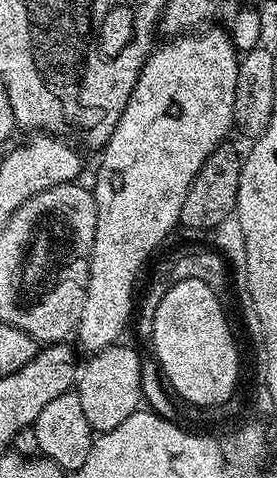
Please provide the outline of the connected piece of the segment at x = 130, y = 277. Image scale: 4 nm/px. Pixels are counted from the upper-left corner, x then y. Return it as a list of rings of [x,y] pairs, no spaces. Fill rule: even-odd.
[[[211,24],[206,28],[196,29],[194,32],[188,32],[167,40],[164,46],[156,45],[151,53],[147,55],[141,72],[137,76],[137,84],[121,112],[121,120],[117,120],[117,128],[113,128],[113,136],[101,148],[103,159],[99,162],[99,167],[95,170],[95,186],[93,193],[95,203],[97,204],[97,232],[93,236],[93,252],[91,253],[91,263],[89,264],[89,280],[87,281],[87,295],[85,296],[85,308],[81,308],[81,320],[77,331],[78,345],[84,346],[87,352],[104,350],[106,346],[114,346],[120,341],[123,329],[127,326],[127,321],[133,318],[133,302],[131,306],[131,293],[135,290],[135,281],[139,278],[139,269],[147,262],[147,257],[162,244],[167,238],[167,233],[174,226],[180,225],[181,204],[185,204],[185,196],[197,176],[201,172],[201,164],[209,160],[218,146],[224,145],[227,133],[232,133],[235,121],[233,120],[233,96],[237,96],[237,68],[241,54],[236,50],[231,42],[231,35],[223,26]]]

